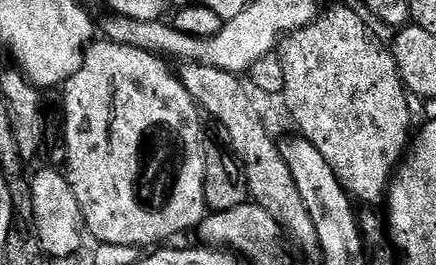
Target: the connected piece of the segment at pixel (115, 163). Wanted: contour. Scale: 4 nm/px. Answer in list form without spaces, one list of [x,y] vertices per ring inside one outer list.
[[[96,40],[85,49],[83,58],[84,63],[75,76],[63,83],[62,91],[64,90],[64,146],[68,149],[66,177],[82,210],[87,233],[91,237],[93,234],[97,243],[106,245],[130,245],[139,248],[152,246],[148,248],[156,248],[167,243],[164,241],[174,237],[175,234],[184,234],[187,230],[195,231],[206,213],[204,204],[205,151],[200,150],[200,134],[196,131],[197,102],[180,82],[179,77],[173,71],[171,74],[157,55],[145,50],[114,44],[107,40]]]

